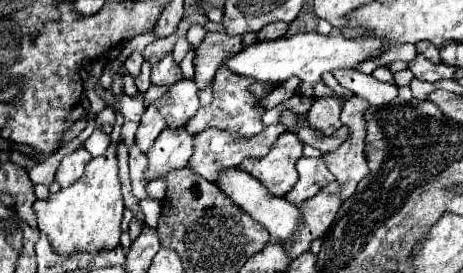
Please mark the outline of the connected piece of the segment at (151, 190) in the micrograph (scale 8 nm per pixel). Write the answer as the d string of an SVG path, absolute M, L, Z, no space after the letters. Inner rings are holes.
M156 179L147 184L146 191L152 199L162 200L166 192L166 183L162 179Z

